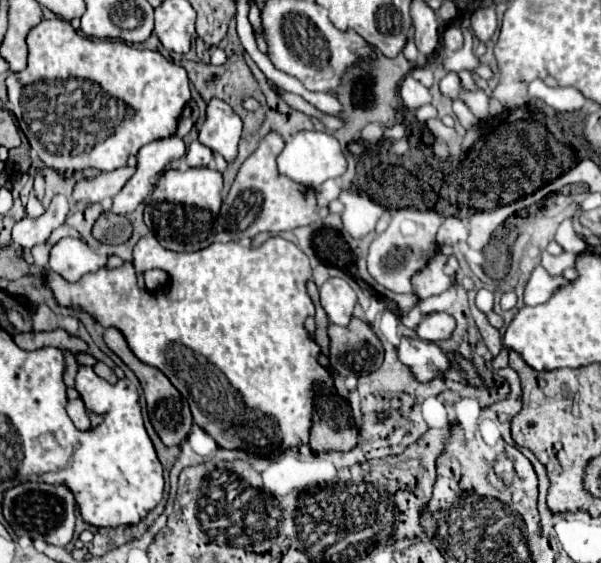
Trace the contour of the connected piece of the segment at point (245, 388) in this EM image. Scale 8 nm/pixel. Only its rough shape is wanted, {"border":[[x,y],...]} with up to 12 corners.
{"border":[[289,240],[161,248],[69,284],[221,448],[309,444],[311,266]]}

